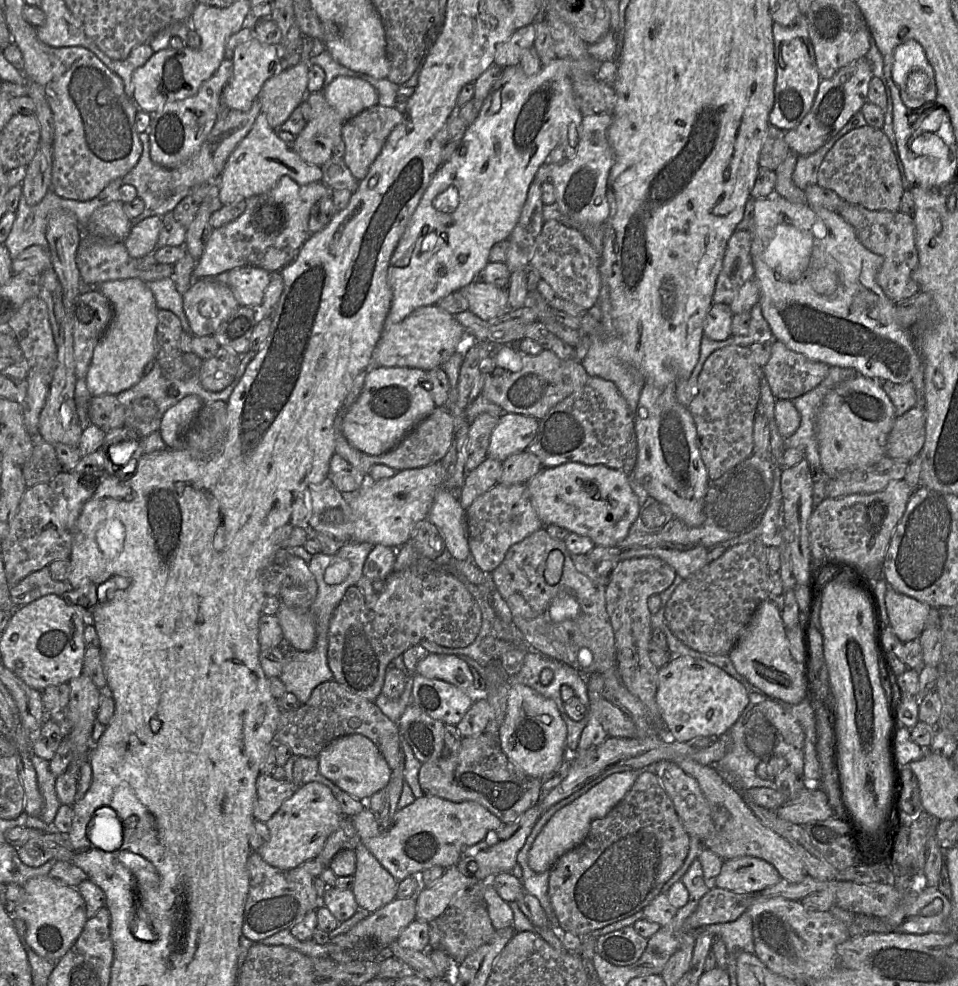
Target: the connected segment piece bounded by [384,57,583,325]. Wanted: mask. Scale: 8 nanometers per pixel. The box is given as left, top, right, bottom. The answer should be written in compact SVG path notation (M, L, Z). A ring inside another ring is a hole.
M555 57L549 64L542 66L539 72L534 75L525 74L520 65L507 66L502 69L501 77L495 82L488 96L483 101L477 118L467 127L452 156L437 169L432 177L392 254L388 267L388 282L392 291L392 301L384 325L399 323L415 309L436 305L442 298L479 279L489 262L492 246L499 241L507 240L516 226L526 201L530 184L534 180L539 167L546 161L548 155L556 148L561 139L561 126L565 124L565 120L572 120L579 127L582 118L583 115L575 101L569 77L569 62L567 60Z

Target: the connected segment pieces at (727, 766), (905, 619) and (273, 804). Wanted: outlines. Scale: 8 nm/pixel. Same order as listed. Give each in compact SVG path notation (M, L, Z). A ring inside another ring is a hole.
M749 691L749 702L737 721L730 728L731 748L714 766L717 771L730 771L740 780L744 788L763 782L756 775L756 767L772 756L784 757L795 774L802 778L804 768L804 732L796 718L777 700L761 691Z
M888 587L885 605L890 626L901 641L918 640L927 627L930 607Z
M260 773L257 778L257 798L253 812L255 819L266 823L297 788L291 781L276 780L272 775Z

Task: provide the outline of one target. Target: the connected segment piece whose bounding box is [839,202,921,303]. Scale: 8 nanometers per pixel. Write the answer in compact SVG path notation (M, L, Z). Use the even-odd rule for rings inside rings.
M842 202L839 214L853 227L859 241L867 249L883 257L876 281L892 302L908 299L921 291L913 279L913 272L918 266L913 216L900 210L894 212L869 210L847 202Z

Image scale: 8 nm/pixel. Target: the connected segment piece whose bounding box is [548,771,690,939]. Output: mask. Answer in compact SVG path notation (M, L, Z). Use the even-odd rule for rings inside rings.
M642 771L623 799L605 817L592 822L584 841L550 869L548 895L560 924L559 933L571 932L584 939L594 930L642 911L681 868L689 849L690 836L672 800L654 773Z

